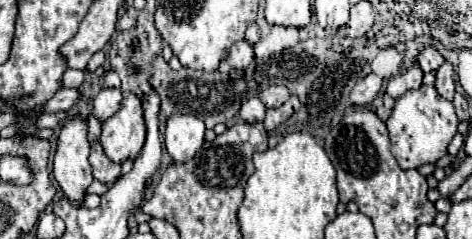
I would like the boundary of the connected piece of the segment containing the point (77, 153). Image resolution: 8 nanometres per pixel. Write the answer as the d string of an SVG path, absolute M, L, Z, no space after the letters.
M75 115L73 119L67 119L61 125L53 157L53 177L57 179L65 197L69 197L71 203L75 205L81 203L83 191L93 181L87 157L89 157L87 119Z

